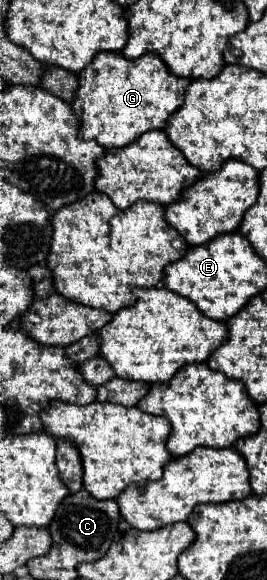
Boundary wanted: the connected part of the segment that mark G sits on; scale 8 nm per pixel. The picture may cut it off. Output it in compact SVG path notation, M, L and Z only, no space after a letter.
M100 52L92 64L78 74L80 88L72 102L72 110L80 118L80 136L96 140L104 148L120 148L138 140L144 132L164 128L172 112L184 102L188 78L178 78L168 72L164 60L156 54L144 54L128 60L124 54Z

